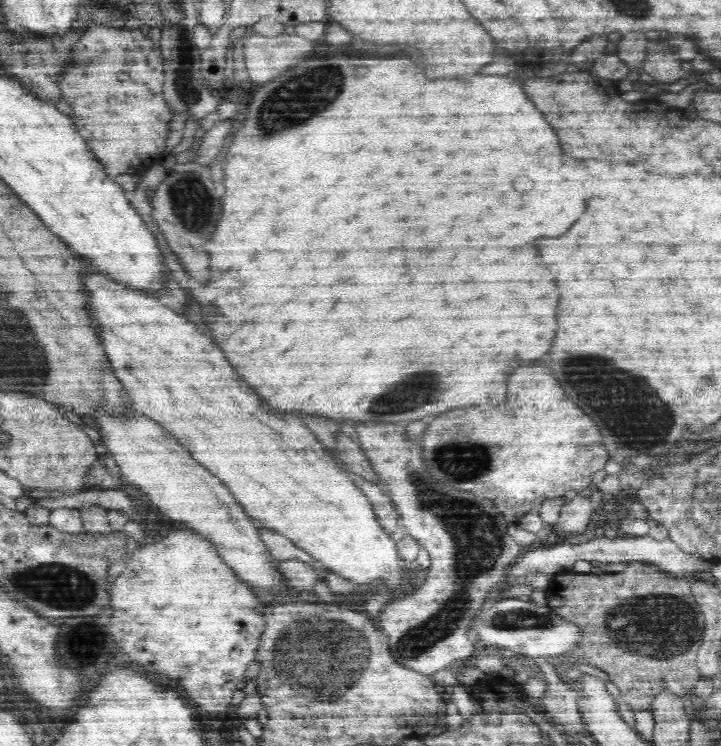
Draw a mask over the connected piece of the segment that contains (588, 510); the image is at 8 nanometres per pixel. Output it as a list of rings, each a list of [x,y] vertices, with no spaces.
[[[577,495],[562,507],[556,522],[555,534],[583,533],[592,518],[596,505],[590,497]]]

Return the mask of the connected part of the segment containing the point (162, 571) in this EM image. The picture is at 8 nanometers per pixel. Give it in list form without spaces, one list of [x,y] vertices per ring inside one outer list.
[[[189,529],[170,530],[168,536],[157,543],[146,544],[144,547],[139,546],[130,556],[128,556],[124,571],[120,572],[114,580],[109,592],[108,604],[112,606],[112,616],[110,617],[110,634],[114,638],[114,648],[128,660],[138,664],[140,668],[144,668],[150,674],[166,674],[160,676],[162,680],[170,682],[172,686],[180,688],[184,698],[188,698],[190,702],[194,702],[202,712],[208,714],[218,714],[224,712],[226,706],[230,706],[234,692],[236,691],[236,683],[242,680],[244,672],[252,665],[257,645],[261,633],[263,632],[263,622],[261,620],[261,610],[265,605],[258,601],[255,594],[251,590],[251,586],[242,579],[238,578],[234,571],[220,557],[216,556],[216,551],[212,548],[212,543],[200,539]]]

